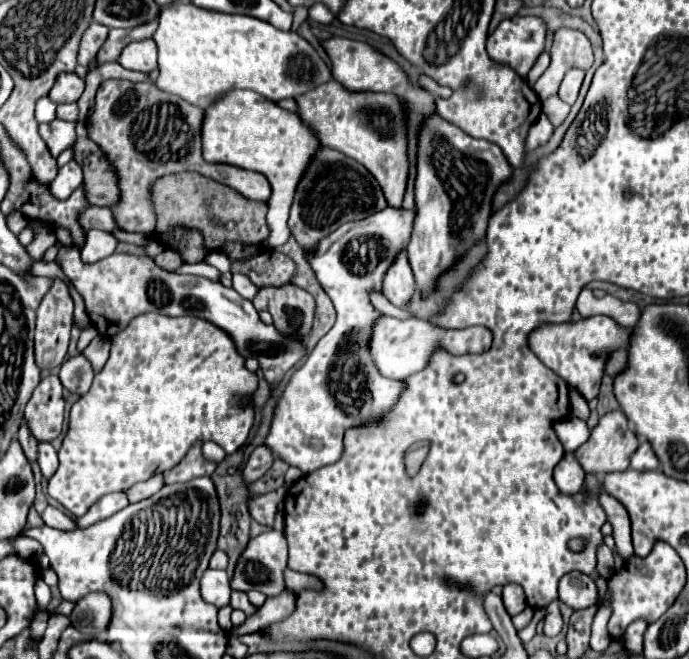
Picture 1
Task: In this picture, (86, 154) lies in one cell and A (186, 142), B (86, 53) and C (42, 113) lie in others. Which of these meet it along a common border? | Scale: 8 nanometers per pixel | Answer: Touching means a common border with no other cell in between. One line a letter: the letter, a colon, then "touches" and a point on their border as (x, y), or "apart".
A: touches (110, 164)
B: apart
C: apart

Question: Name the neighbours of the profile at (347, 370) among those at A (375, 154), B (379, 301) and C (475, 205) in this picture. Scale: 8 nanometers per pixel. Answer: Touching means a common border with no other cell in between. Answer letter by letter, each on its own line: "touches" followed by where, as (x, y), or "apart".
A: touches (394, 206)
B: touches (372, 303)
C: touches (411, 228)

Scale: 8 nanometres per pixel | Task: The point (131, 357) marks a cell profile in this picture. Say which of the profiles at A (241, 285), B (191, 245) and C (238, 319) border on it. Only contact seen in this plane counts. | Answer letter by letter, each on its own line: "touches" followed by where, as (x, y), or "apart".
A: apart
B: apart
C: touches (185, 315)

